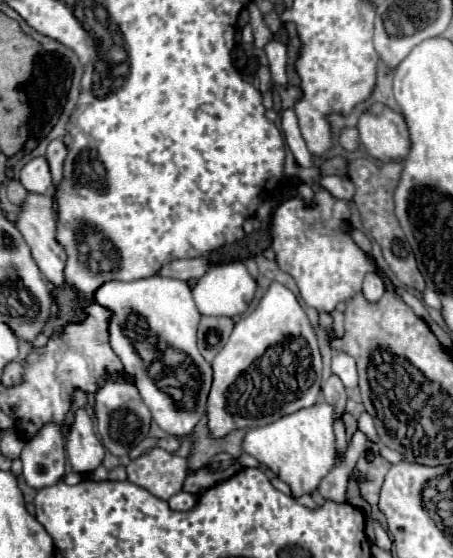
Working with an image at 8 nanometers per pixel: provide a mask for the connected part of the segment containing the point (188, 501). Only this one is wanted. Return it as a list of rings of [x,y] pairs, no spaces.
[[[181,491],[169,499],[169,507],[175,511],[189,511],[195,507],[195,503],[197,503],[197,497],[187,491]]]

